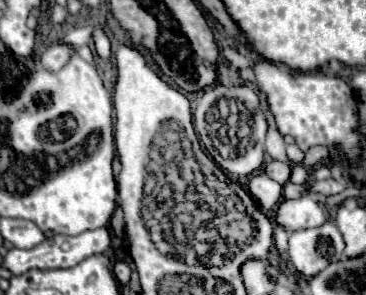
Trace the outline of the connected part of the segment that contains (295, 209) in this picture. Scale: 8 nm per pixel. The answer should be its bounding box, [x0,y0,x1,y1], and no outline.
[277,194,329,232]

